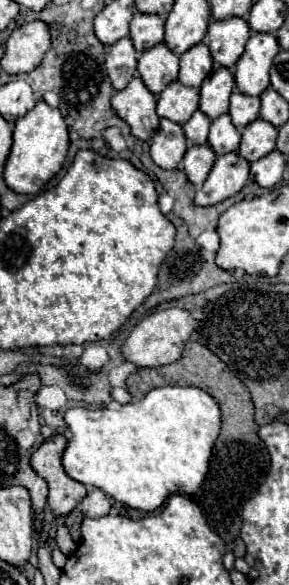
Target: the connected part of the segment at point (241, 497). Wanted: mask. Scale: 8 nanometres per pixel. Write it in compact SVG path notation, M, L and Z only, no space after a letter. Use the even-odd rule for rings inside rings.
M188 341L184 345L184 353L176 363L154 367L154 369L136 369L126 379L126 389L132 397L140 399L152 387L162 385L194 385L206 389L222 411L222 431L216 439L214 453L210 459L210 471L204 479L204 485L198 493L198 505L202 507L204 515L208 517L208 525L214 533L218 533L226 543L234 541L240 535L242 527L242 507L250 499L254 491L258 491L260 483L264 483L270 457L264 451L264 445L258 439L258 425L254 421L254 405L248 395L248 389L232 371L216 357L208 347L200 345L198 341Z

